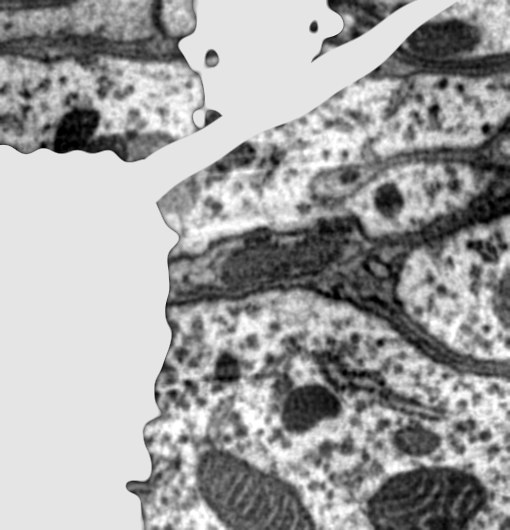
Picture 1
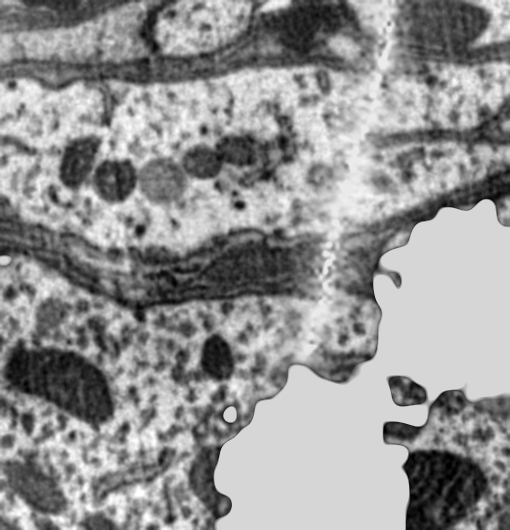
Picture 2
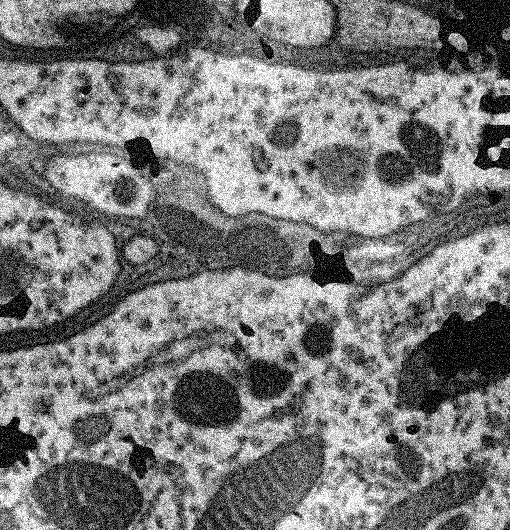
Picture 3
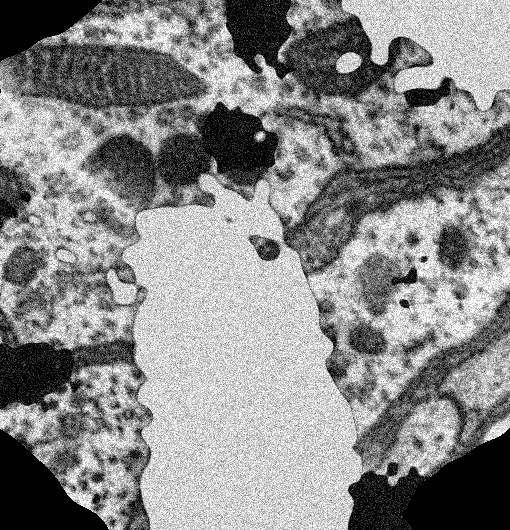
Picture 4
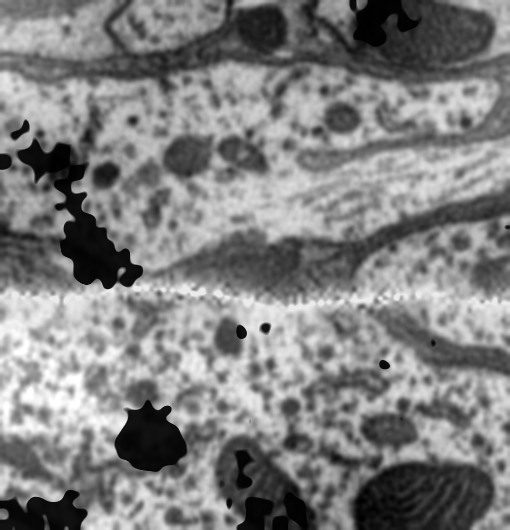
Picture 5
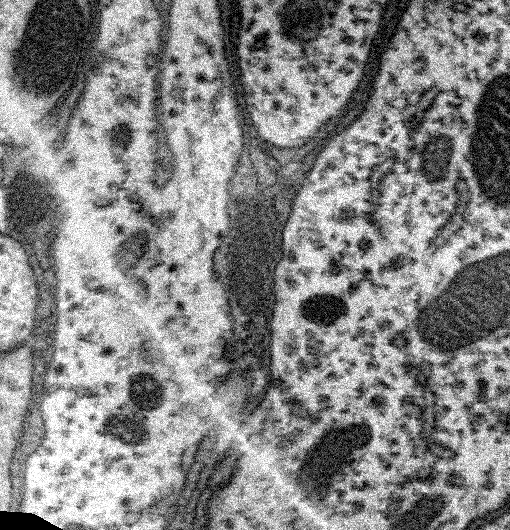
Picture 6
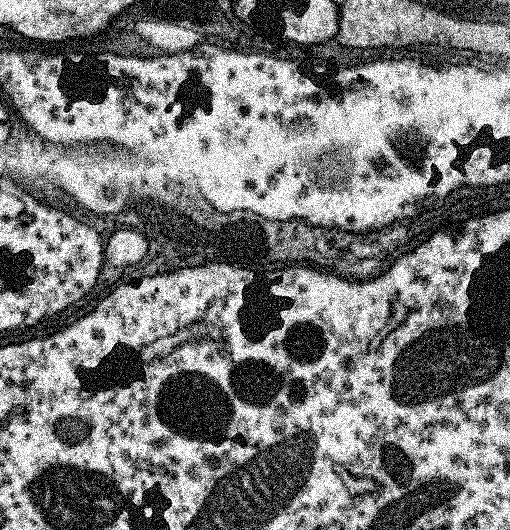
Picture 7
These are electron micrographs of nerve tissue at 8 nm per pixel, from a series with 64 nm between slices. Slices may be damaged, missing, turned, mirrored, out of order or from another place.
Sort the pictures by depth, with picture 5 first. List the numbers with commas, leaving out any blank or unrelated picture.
5, 6, 2, 1, 3, 7, 4

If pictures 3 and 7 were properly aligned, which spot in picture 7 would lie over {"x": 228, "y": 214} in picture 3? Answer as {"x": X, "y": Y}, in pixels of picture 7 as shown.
{"x": 216, "y": 216}

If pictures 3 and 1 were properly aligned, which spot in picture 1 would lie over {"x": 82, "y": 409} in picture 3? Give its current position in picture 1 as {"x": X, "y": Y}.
{"x": 435, "y": 424}

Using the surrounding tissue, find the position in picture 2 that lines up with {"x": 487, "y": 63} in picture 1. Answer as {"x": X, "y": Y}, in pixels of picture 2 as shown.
{"x": 485, "y": 48}

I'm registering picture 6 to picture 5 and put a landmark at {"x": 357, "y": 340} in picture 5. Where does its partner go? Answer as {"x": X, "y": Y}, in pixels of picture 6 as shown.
{"x": 341, "y": 183}

